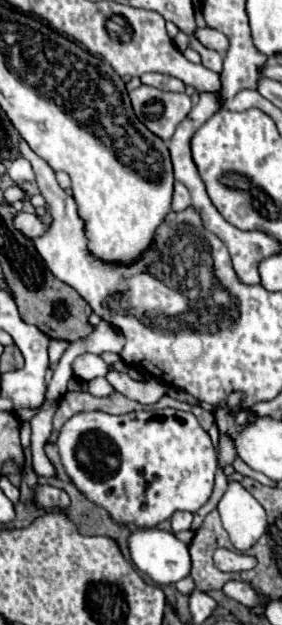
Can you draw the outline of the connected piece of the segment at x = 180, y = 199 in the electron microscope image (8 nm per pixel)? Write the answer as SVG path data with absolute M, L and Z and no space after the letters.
M175 182L175 190L173 190L173 204L171 204L171 208L179 212L179 210L185 210L187 206L191 206L189 190L185 188L185 184Z

